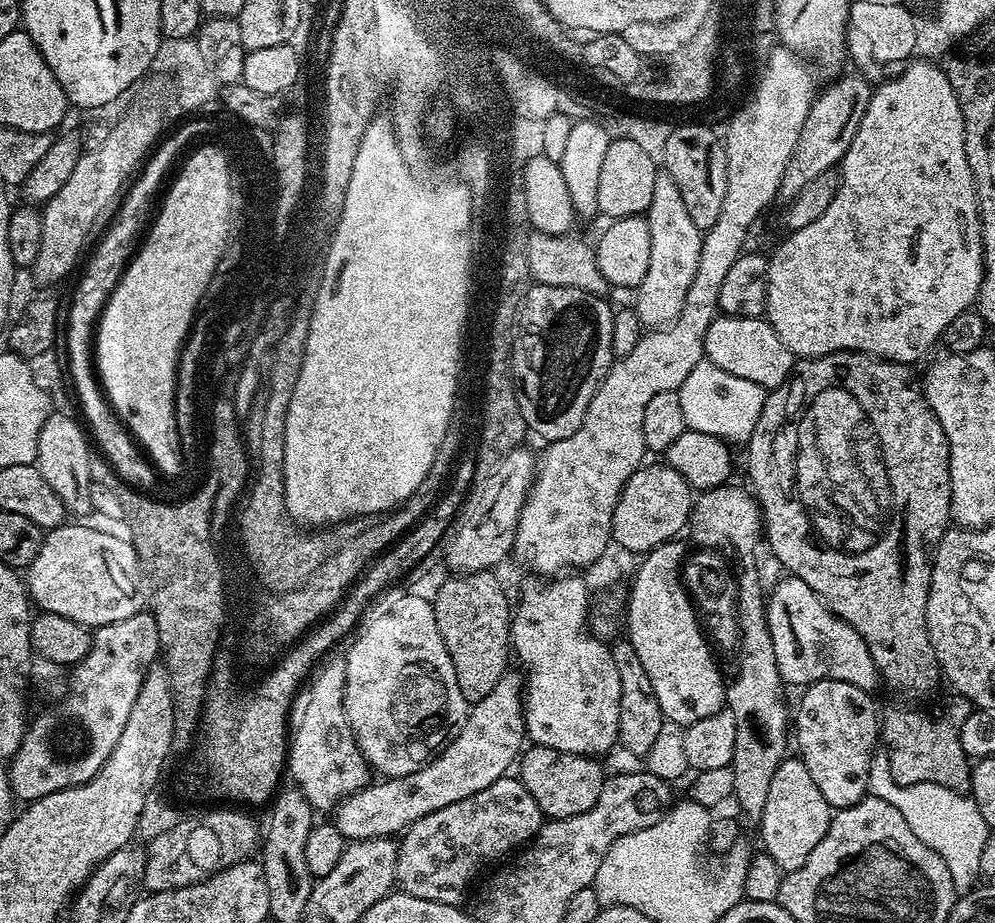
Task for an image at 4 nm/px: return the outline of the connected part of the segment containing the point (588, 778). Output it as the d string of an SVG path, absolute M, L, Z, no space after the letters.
M532 744L525 747L518 757L518 778L530 790L534 802L544 811L548 820L574 818L574 814L586 814L598 802L606 772L600 769L601 761L591 756L566 754L550 746Z

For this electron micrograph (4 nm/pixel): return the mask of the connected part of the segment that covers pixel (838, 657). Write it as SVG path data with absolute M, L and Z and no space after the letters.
M788 574L777 579L776 583L771 585L767 593L767 614L768 626L770 628L770 637L774 642L774 655L777 659L778 670L785 685L800 684L807 686L818 682L819 680L837 680L838 682L850 682L850 686L858 686L864 692L875 693L876 687L881 687L880 670L874 666L874 658L870 658L870 650L854 630L842 618L838 618L828 607L824 605L824 600L802 578Z

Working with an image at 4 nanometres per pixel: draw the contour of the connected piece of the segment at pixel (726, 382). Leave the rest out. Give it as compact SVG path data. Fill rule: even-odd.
M707 362L694 366L694 370L686 374L686 382L682 382L678 391L687 431L714 434L719 440L726 440L732 446L747 445L754 426L758 426L758 414L762 414L762 406L768 397L768 392L758 386L758 382L726 374L726 370Z

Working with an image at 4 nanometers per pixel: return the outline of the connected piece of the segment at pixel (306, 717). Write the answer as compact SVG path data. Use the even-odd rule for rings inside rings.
M338 654L338 656L333 655L331 658L325 659L323 663L319 665L313 671L310 679L305 683L304 687L296 693L295 698L292 700L292 708L288 711L288 759L286 761L286 772L290 777L292 775L291 783L295 787L300 789L300 792L303 793L304 797L312 803L313 809L317 813L324 812L327 810L335 809L337 804L340 804L344 801L347 796L350 796L362 790L363 788L368 787L370 783L370 769L368 766L367 760L365 760L364 755L360 752L360 748L356 745L356 739L352 733L352 728L348 725L348 719L344 713L344 691L346 690L346 662L344 661L344 656Z

